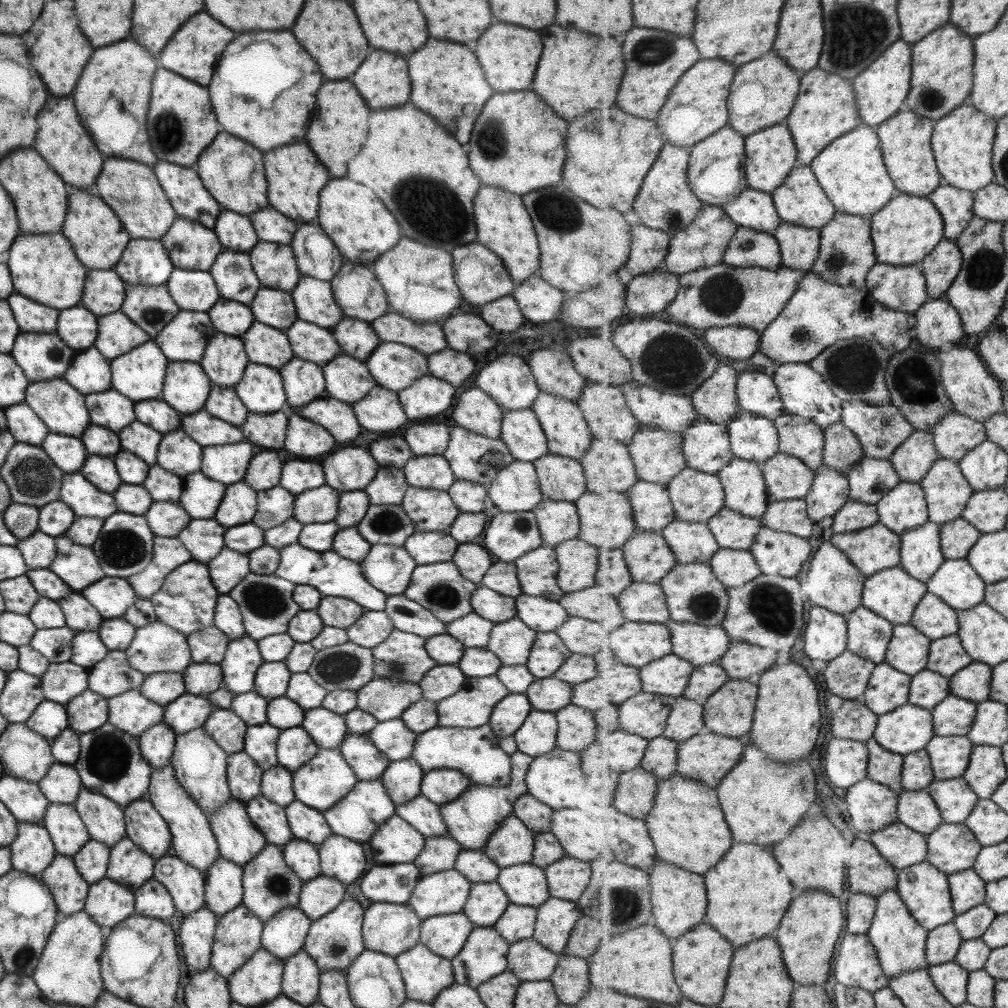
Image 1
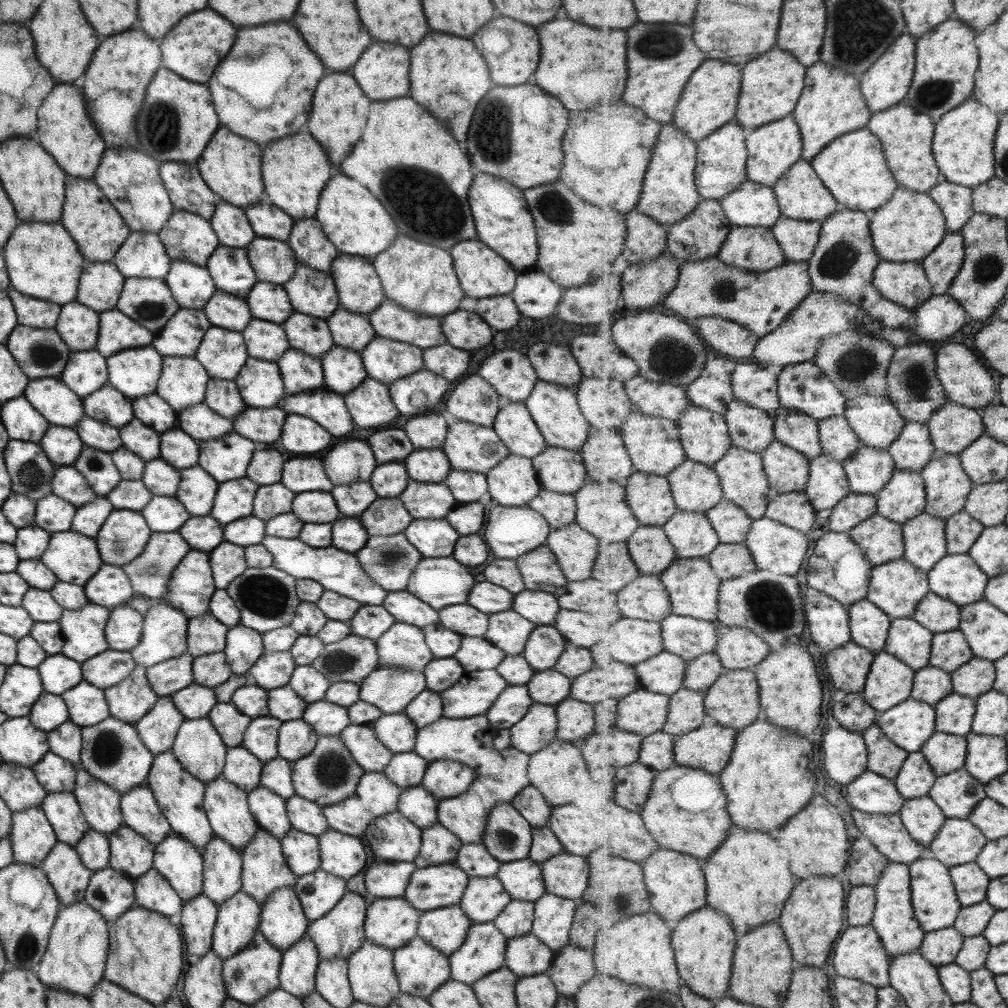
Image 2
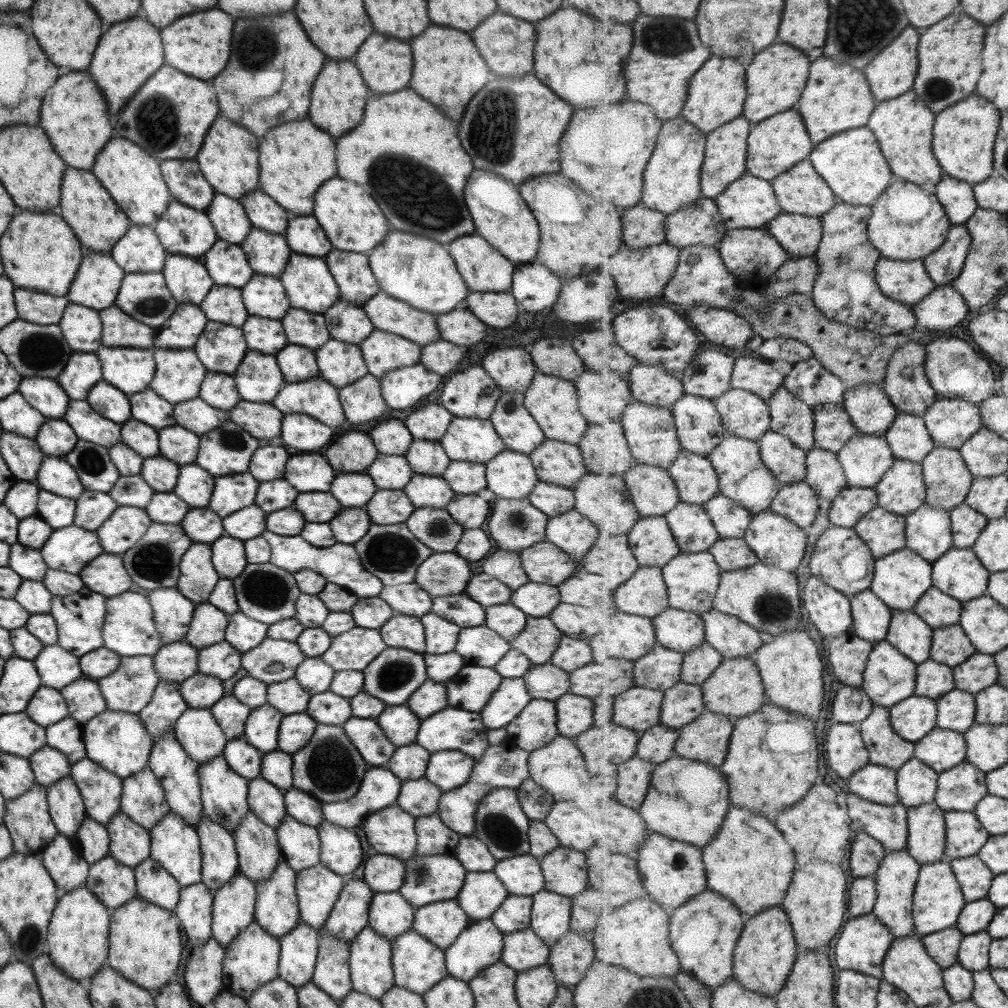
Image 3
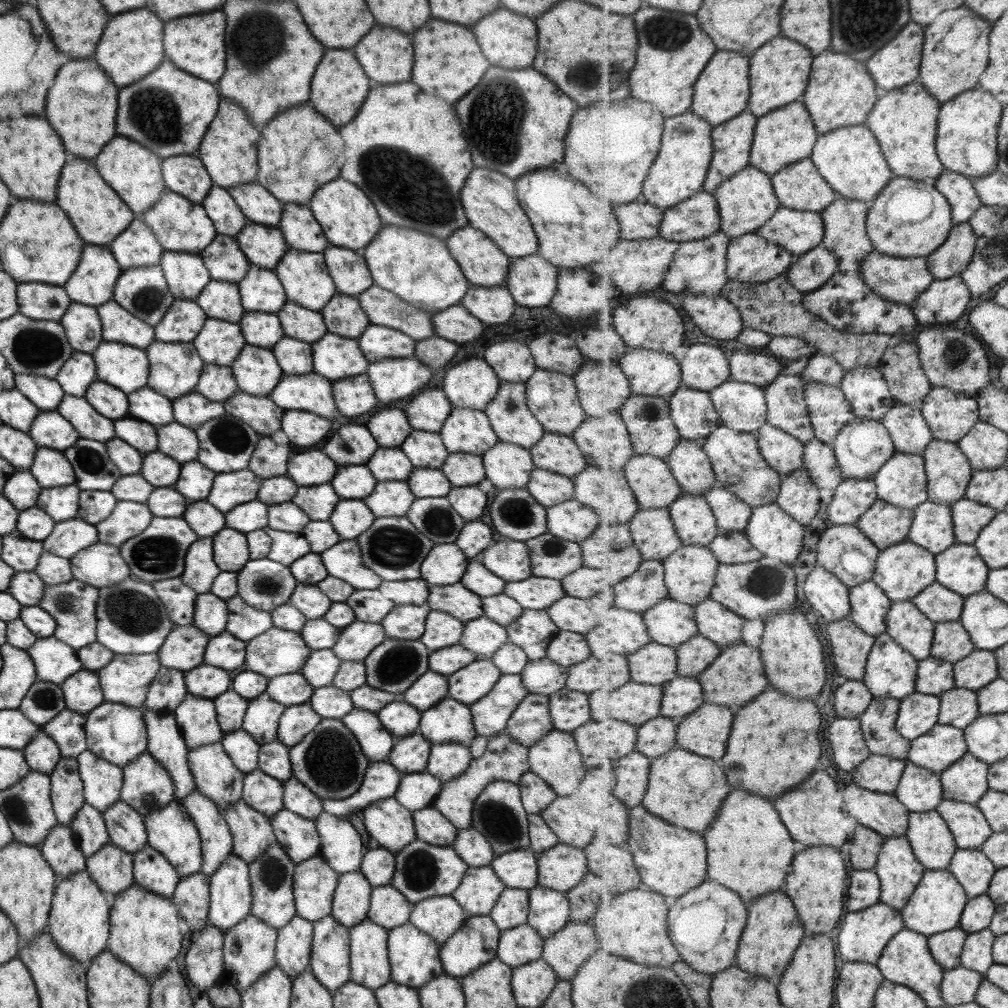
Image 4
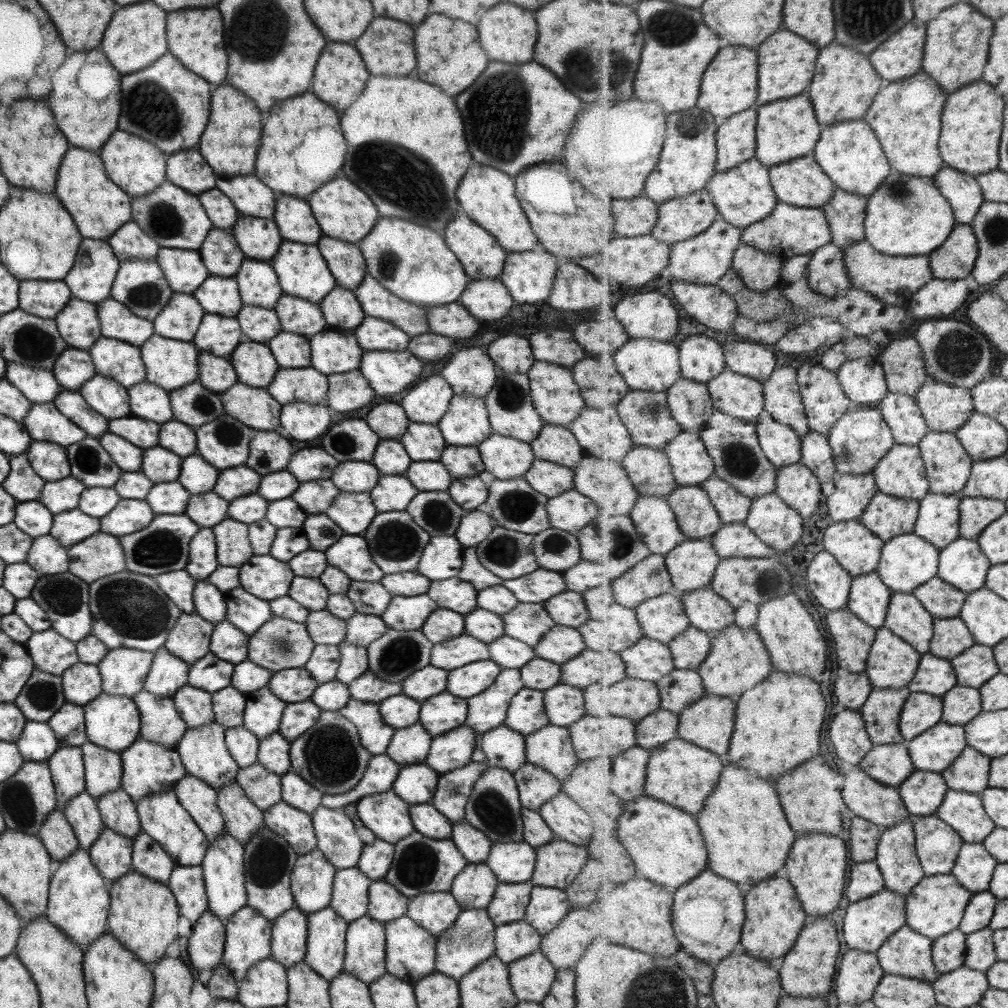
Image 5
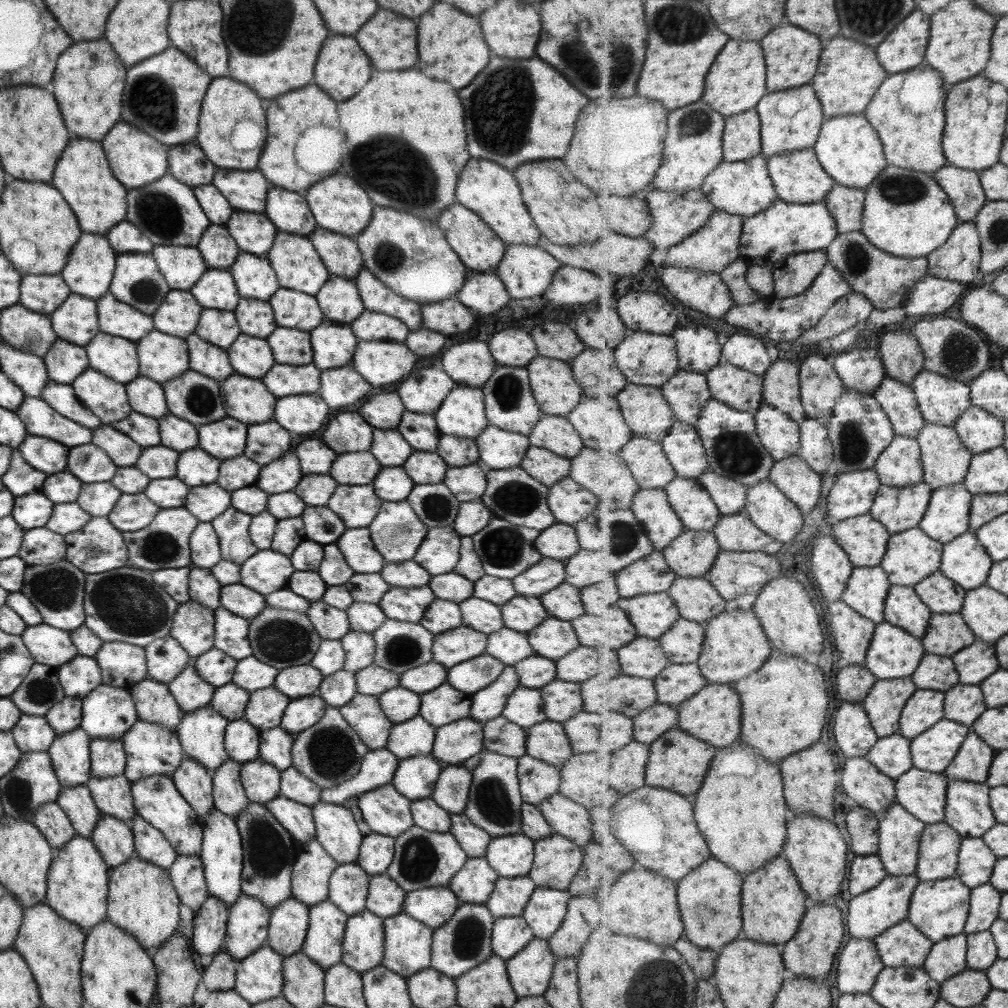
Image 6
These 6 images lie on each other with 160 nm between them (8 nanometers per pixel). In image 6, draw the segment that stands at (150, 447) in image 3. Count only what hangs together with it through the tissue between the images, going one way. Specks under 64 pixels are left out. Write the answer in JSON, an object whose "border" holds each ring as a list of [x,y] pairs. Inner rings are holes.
{"border":[[[131,411],[123,420],[108,424],[115,428],[117,432],[123,432],[135,444],[143,448],[157,446],[160,444],[159,434],[157,434],[157,420],[151,420],[149,416],[143,416],[138,412]]]}

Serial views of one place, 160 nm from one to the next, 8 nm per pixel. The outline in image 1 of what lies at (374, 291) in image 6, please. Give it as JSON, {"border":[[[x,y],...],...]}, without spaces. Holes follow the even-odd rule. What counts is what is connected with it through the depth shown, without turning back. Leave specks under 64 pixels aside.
{"border":[[[390,309],[370,323],[380,342],[403,344],[424,355],[448,348],[445,346],[447,342],[443,332],[437,324],[440,323],[421,322],[417,326],[417,322],[405,320],[399,313]]]}

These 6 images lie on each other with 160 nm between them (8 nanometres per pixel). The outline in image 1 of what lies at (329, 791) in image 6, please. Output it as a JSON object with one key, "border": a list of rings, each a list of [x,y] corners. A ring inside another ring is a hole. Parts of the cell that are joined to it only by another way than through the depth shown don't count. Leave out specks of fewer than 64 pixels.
{"border":[[[379,779],[359,780],[341,800],[338,800],[331,808],[324,810],[321,817],[331,829],[332,834],[356,843],[369,842],[376,828],[394,814],[394,807]]]}

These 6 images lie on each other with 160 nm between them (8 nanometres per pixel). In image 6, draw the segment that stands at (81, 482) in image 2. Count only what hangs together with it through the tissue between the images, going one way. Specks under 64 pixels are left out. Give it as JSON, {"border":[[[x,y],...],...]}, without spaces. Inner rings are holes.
{"border":[[[29,434],[17,448],[23,460],[31,468],[46,475],[66,470],[68,449],[54,440]]]}

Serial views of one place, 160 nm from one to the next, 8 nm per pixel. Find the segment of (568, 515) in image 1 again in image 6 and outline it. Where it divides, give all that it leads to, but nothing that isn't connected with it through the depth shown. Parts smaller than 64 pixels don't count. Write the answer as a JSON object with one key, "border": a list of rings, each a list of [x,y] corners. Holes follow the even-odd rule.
{"border":[[[530,446],[520,462],[520,467],[539,484],[549,488],[568,476],[570,461],[562,456],[555,456],[545,448]]]}

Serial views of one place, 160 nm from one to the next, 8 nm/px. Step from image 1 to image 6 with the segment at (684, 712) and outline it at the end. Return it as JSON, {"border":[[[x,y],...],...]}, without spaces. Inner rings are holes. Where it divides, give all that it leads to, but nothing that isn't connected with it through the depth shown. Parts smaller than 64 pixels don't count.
{"border":[[[698,663],[669,664],[662,675],[654,679],[658,702],[678,708],[708,686]]]}

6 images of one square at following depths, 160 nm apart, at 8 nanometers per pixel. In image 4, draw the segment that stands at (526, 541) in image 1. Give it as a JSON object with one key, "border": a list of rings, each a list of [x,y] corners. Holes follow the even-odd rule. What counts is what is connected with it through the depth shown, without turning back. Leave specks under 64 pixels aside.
{"border":[[[503,488],[489,505],[491,528],[499,536],[525,543],[546,532],[546,512],[525,488]]]}

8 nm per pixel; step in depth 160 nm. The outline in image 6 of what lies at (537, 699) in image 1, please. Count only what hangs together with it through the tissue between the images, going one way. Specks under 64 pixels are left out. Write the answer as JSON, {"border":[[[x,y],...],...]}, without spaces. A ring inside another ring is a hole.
{"border":[[[533,654],[514,664],[518,684],[524,688],[541,689],[545,684],[556,680],[554,661]]]}

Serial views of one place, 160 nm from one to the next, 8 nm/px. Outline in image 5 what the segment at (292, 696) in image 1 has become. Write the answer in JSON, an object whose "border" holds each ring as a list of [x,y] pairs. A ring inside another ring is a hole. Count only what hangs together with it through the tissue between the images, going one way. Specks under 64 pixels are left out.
{"border":[[[315,644],[303,668],[318,684],[333,681],[339,667],[340,652],[333,645]]]}

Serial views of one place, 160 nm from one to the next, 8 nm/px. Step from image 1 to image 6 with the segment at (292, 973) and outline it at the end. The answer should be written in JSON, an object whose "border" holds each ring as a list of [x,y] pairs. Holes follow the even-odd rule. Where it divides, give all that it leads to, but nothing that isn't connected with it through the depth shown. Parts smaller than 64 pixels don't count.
{"border":[[[290,897],[270,911],[266,943],[282,957],[300,951],[306,928],[308,907]]]}

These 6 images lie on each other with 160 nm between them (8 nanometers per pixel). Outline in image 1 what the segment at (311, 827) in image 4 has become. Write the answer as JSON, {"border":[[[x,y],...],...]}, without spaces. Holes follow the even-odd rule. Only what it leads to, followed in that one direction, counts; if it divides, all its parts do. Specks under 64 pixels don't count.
{"border":[[[295,838],[281,846],[285,864],[302,882],[320,875],[320,860],[317,849],[317,845]]]}

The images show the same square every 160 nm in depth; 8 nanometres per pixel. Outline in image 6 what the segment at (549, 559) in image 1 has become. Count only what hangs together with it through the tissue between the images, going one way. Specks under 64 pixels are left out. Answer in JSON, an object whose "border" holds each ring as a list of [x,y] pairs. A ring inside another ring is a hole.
{"border":[[[555,523],[539,531],[539,536],[533,542],[535,551],[541,557],[566,562],[580,550],[576,532],[568,524]]]}

